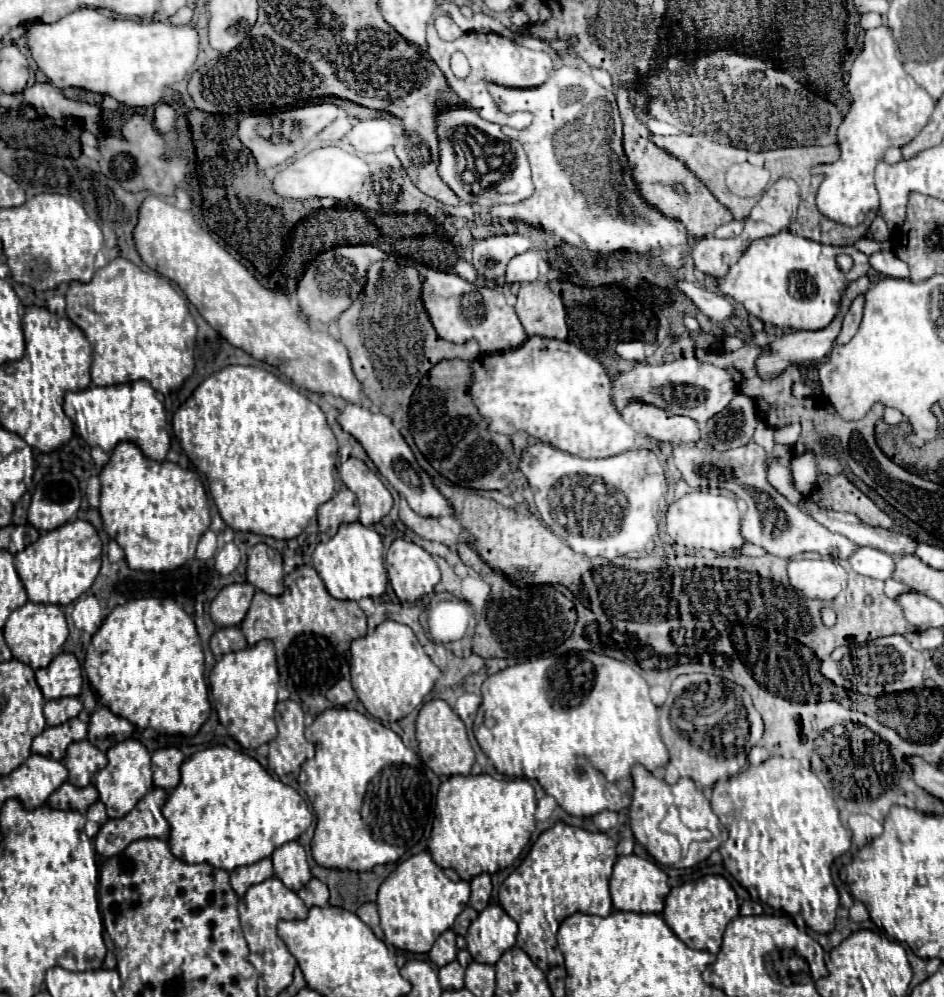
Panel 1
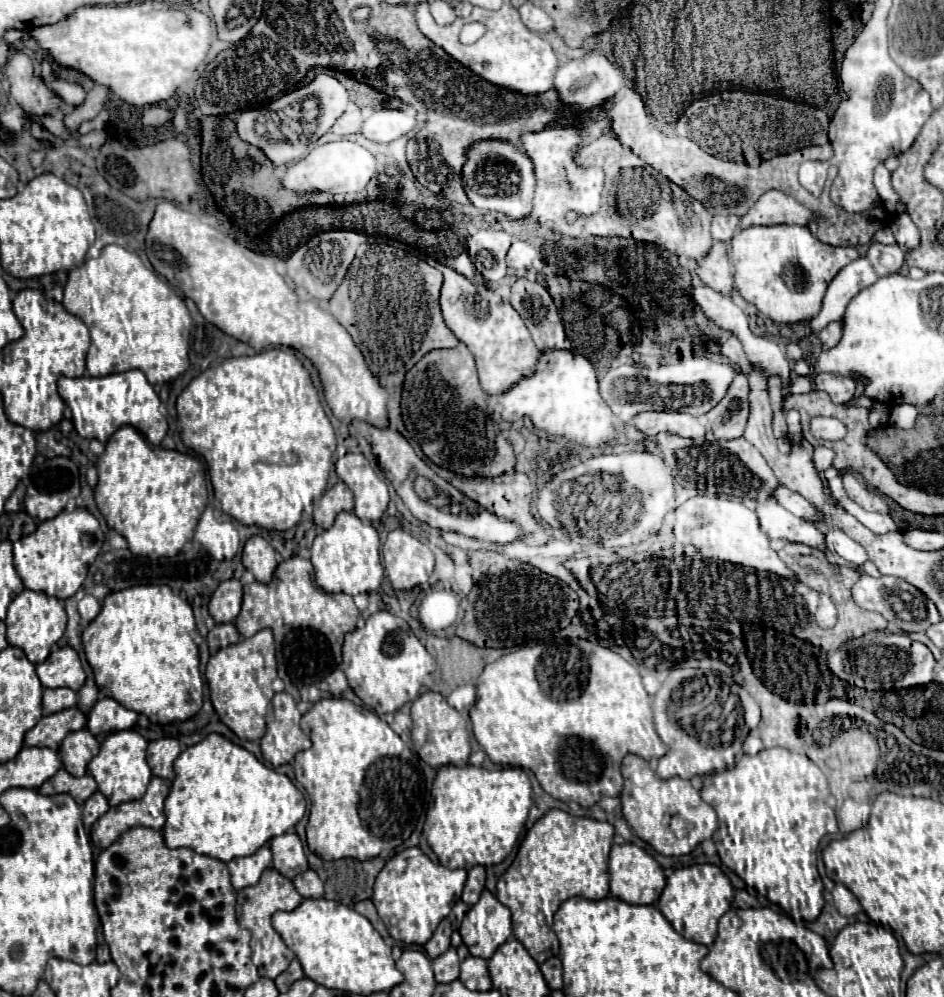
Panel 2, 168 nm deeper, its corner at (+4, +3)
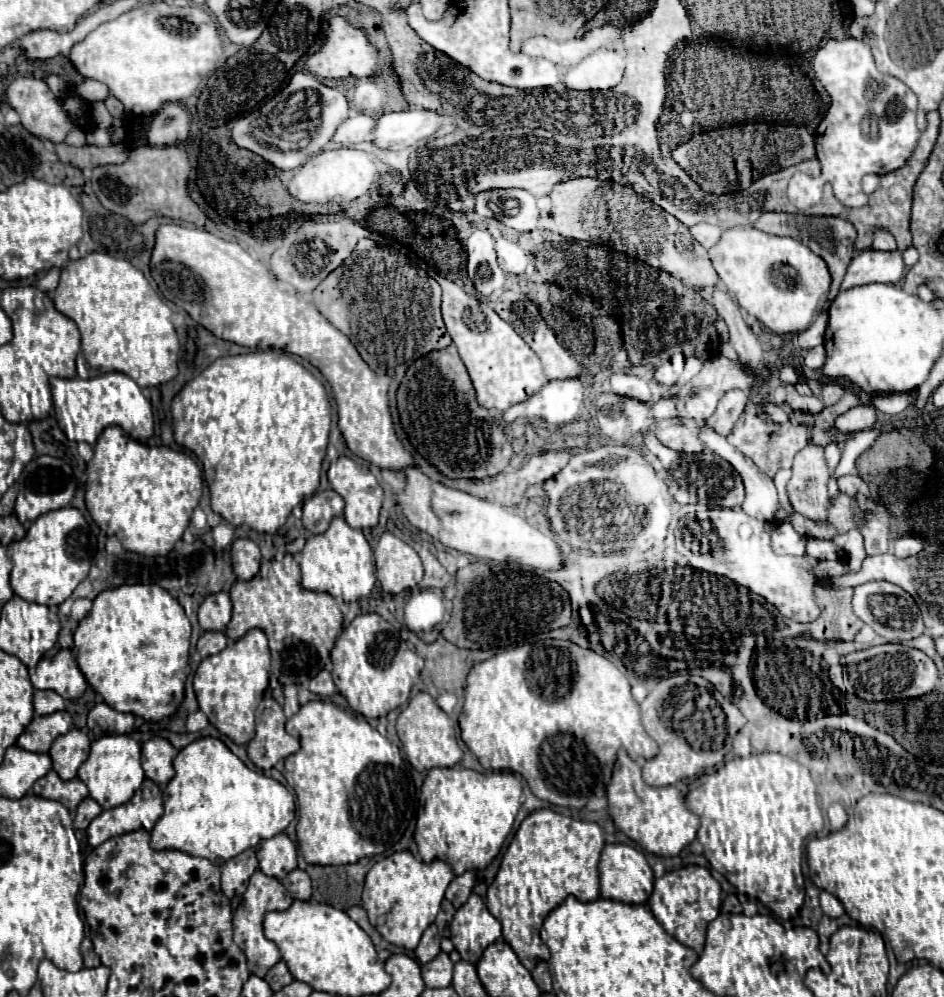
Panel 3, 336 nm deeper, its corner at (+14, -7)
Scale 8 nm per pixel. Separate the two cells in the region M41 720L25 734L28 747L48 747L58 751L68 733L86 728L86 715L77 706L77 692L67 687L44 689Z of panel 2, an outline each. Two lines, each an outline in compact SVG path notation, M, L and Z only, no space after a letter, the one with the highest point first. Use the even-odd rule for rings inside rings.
M67 687L44 689L42 693L43 714L51 715L77 706L77 692Z
M78 707L64 709L41 717L41 720L25 734L24 744L28 747L48 747L58 751L68 733L86 728L86 715Z

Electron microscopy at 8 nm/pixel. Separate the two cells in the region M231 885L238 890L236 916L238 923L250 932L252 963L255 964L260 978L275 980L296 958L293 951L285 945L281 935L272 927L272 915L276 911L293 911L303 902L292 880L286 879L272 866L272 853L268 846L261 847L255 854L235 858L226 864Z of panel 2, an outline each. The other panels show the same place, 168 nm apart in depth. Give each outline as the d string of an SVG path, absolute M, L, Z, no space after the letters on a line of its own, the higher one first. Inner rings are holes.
M264 846L255 854L232 859L226 865L231 885L236 890L241 890L259 883L263 872L272 867L272 853L268 846Z
M270 867L260 877L257 885L245 887L237 892L236 916L238 923L244 929L250 932L250 948L252 952L252 963L255 964L260 978L275 980L276 977L283 973L296 958L293 951L285 945L281 935L272 927L272 915L276 911L293 911L303 902L303 897L299 894L292 880L286 879L278 873L276 869Z

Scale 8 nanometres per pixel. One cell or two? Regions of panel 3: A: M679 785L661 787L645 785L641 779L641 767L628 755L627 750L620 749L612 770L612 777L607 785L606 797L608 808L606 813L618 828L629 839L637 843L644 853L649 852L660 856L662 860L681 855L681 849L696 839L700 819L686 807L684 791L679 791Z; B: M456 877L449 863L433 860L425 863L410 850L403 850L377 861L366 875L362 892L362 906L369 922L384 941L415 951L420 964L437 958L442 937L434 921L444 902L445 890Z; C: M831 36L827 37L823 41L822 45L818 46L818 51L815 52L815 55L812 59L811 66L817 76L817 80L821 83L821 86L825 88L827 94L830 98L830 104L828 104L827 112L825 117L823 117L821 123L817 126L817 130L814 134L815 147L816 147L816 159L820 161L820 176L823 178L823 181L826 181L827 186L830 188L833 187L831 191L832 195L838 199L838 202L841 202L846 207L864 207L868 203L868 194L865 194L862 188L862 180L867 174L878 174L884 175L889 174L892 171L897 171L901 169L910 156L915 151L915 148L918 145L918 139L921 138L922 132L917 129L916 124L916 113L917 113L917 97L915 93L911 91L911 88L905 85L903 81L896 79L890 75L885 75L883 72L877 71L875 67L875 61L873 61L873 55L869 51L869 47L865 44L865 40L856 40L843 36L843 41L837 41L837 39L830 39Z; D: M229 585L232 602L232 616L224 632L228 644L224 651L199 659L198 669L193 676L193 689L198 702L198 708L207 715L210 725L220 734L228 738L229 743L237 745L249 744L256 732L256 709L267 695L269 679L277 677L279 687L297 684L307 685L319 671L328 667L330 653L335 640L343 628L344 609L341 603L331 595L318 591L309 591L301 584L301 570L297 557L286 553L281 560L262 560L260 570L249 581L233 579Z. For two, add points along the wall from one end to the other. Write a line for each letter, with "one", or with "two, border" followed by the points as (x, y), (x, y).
A: one
B: two, border (433, 924), (422, 933), (414, 949)
C: one
D: two, border (229, 641), (240, 637), (249, 629), (260, 628), (267, 639), (271, 677)

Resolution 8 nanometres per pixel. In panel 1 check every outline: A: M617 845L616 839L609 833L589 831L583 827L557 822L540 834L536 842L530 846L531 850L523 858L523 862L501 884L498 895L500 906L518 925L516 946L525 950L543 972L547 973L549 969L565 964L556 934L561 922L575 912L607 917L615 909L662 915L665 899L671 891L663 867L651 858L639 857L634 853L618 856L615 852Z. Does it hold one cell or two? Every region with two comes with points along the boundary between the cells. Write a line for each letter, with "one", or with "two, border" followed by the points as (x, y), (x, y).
A: two, border (618, 856), (612, 866), (608, 879), (610, 898), (614, 908)

